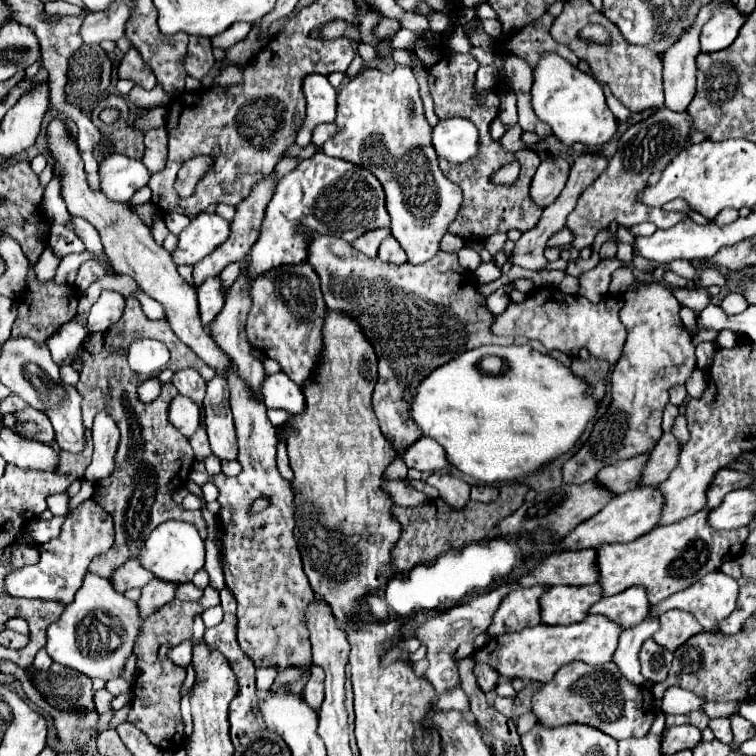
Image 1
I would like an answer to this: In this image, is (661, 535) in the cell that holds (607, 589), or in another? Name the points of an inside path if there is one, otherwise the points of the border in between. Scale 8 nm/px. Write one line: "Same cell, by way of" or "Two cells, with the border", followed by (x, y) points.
Same cell, by way of (631, 560)

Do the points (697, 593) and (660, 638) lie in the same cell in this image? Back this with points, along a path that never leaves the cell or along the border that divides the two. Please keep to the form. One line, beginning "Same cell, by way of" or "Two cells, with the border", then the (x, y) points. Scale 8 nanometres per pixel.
Two cells, with the border (659, 619), (668, 610), (678, 609), (692, 614), (703, 629)

